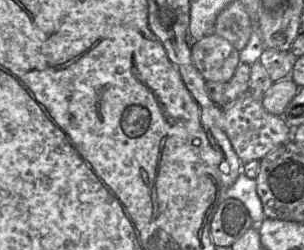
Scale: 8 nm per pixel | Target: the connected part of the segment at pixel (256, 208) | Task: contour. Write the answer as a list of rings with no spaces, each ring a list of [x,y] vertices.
[[[243,172],[239,174],[234,184],[222,194],[222,200],[228,198],[239,199],[245,205],[254,225],[259,225],[266,218],[257,194],[256,180],[247,177]]]

